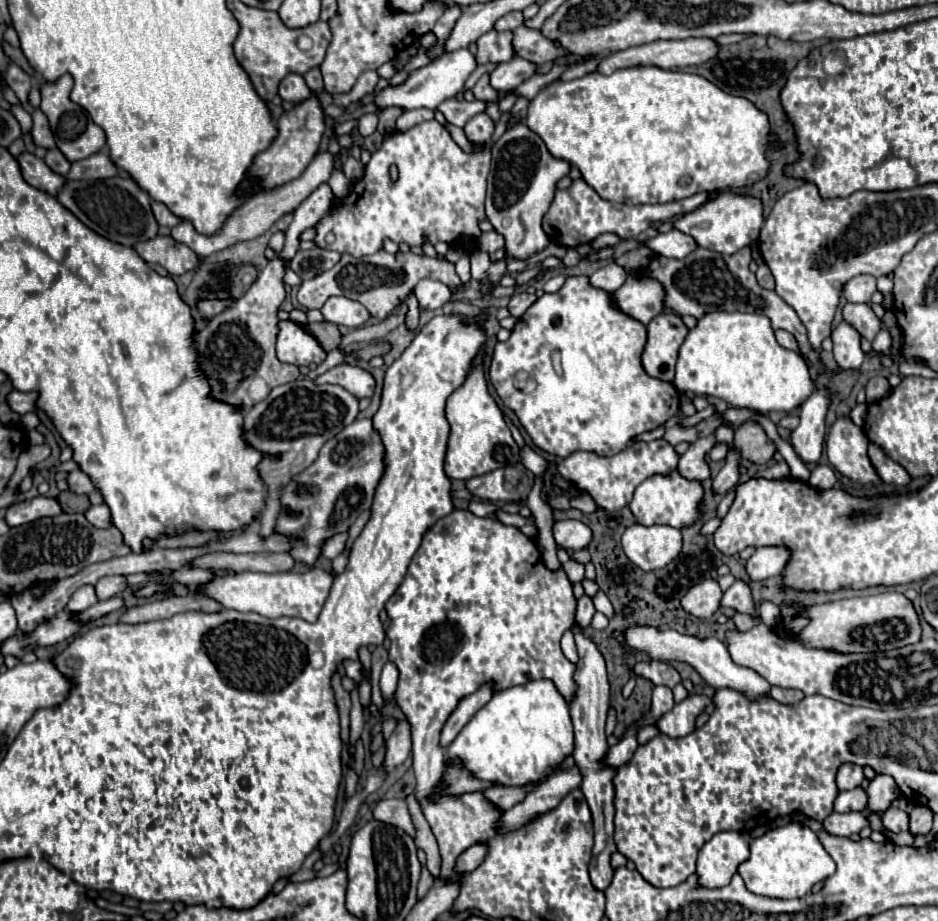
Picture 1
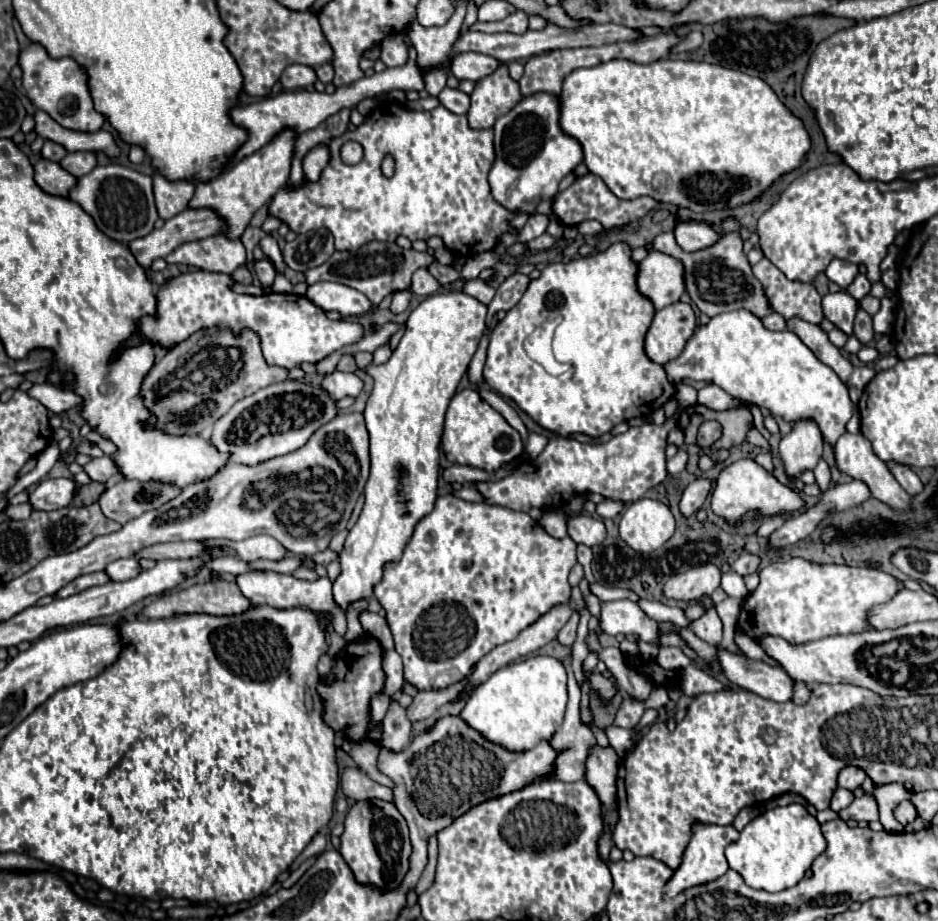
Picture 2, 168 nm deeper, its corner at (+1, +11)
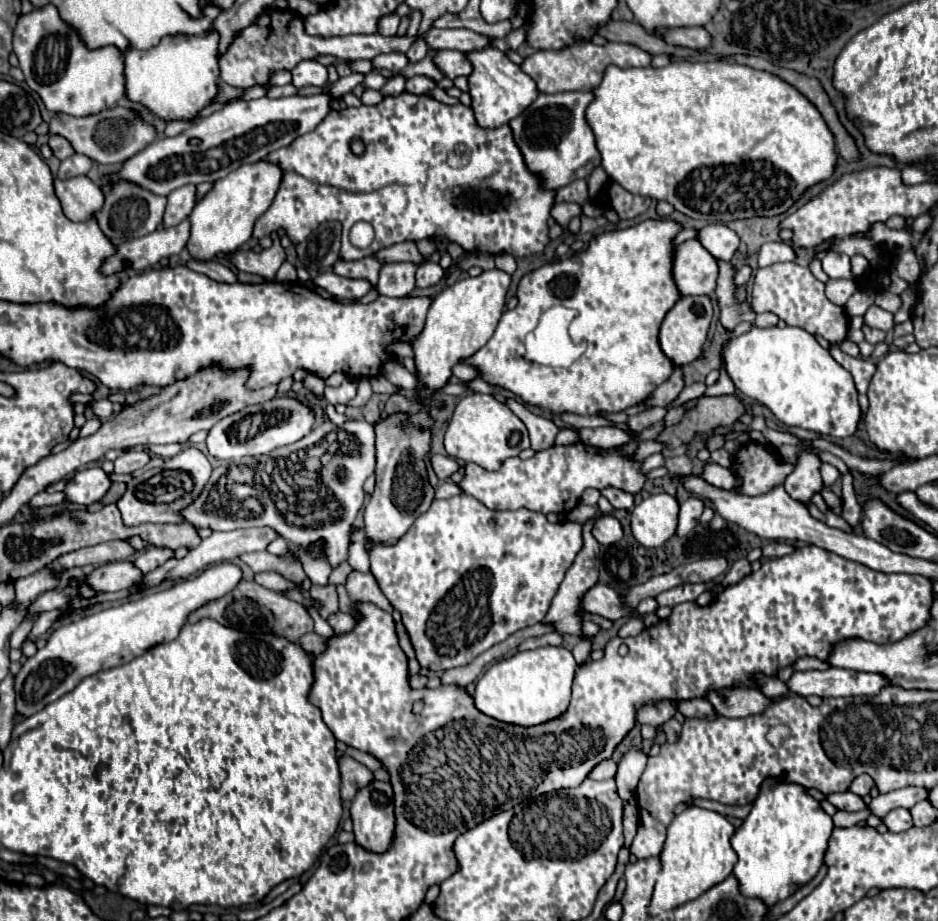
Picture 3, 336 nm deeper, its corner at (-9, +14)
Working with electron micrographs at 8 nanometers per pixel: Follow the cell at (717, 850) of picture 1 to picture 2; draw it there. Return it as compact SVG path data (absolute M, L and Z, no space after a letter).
M695 825L693 837L687 845L685 855L683 855L683 863L675 871L671 883L667 883L667 887L665 887L667 895L677 895L679 891L685 891L687 887L709 883L709 881L715 881L717 877L721 877L729 869L723 851L729 843L735 843L735 839L739 839L739 831L733 825L725 825L725 827L721 827L721 825Z

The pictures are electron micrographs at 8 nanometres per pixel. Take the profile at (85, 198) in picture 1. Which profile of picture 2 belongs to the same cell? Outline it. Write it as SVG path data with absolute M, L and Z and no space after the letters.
M117 163L95 167L91 173L79 177L77 185L69 191L69 199L79 203L83 211L95 219L97 227L119 243L131 243L133 239L149 235L159 219L153 201L151 177Z

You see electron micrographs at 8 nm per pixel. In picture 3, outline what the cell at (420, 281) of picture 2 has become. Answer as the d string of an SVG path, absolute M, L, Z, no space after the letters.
M425 262L419 266L417 274L415 274L415 286L417 288L429 288L433 284L437 284L443 276L443 268L435 262Z

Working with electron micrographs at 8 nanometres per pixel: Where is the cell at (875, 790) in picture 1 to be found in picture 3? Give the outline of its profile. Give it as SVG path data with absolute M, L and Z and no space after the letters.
M897 808L897 810L891 810L885 818L883 818L885 826L889 828L889 832L905 832L913 826L913 820L911 820L911 814L909 810L903 810L903 808Z

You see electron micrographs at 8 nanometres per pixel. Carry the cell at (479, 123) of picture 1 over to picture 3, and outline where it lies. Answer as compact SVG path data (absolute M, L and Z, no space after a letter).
M483 48L483 50L467 52L467 58L473 64L473 72L467 76L467 82L469 82L471 108L475 112L479 126L499 128L503 124L509 124L537 98L539 94L537 84L525 72L521 72L521 68L513 64L505 56L505 52L495 48Z

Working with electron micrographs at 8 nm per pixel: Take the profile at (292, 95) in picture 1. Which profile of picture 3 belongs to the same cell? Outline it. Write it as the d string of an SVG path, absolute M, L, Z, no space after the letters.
M303 60L293 70L293 86L325 86L327 84L327 68L315 60Z

